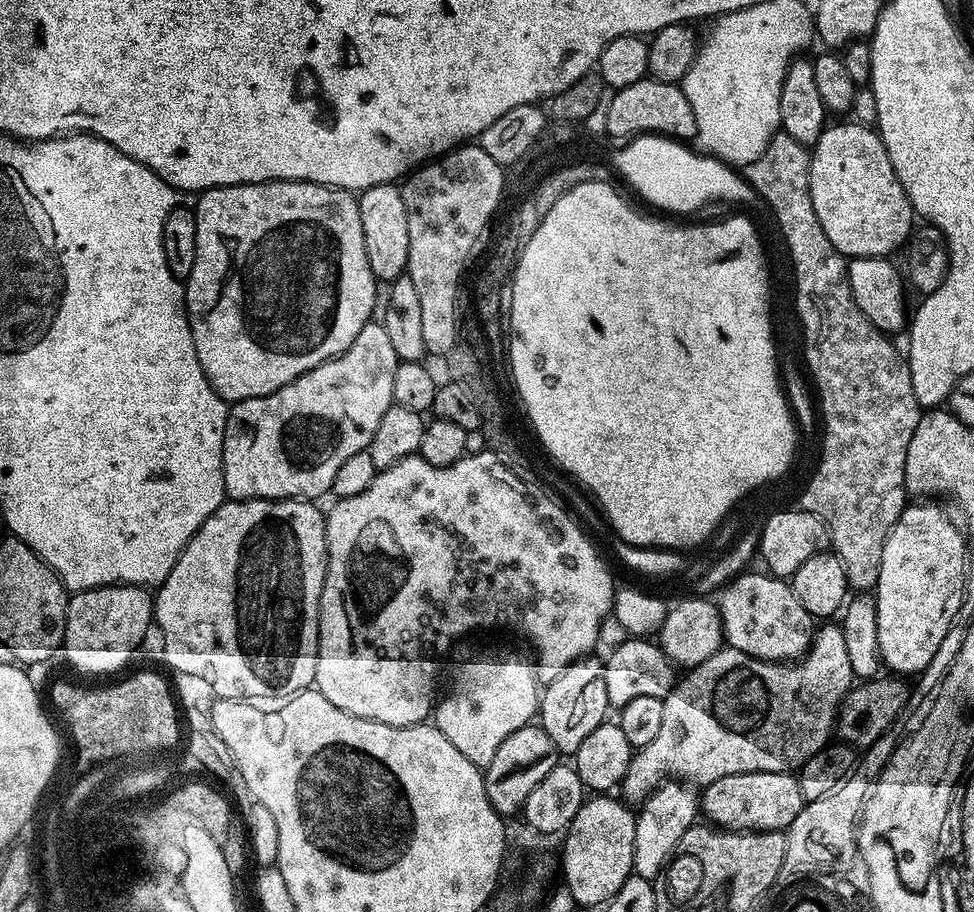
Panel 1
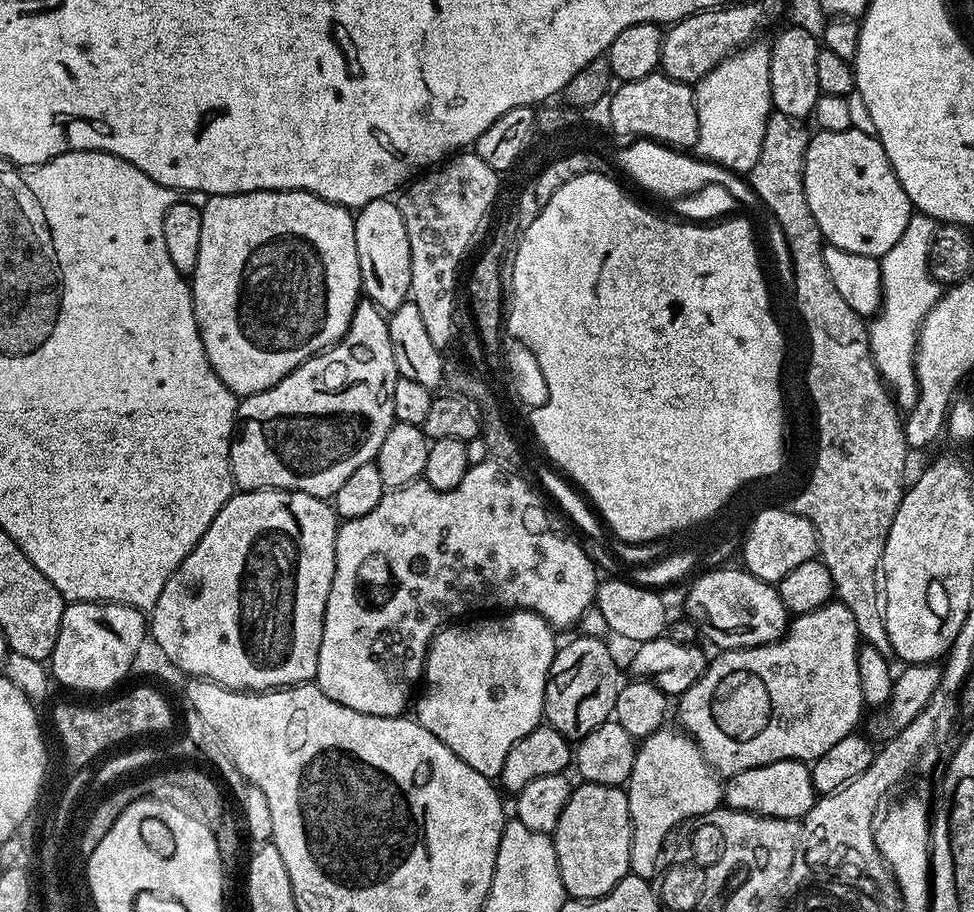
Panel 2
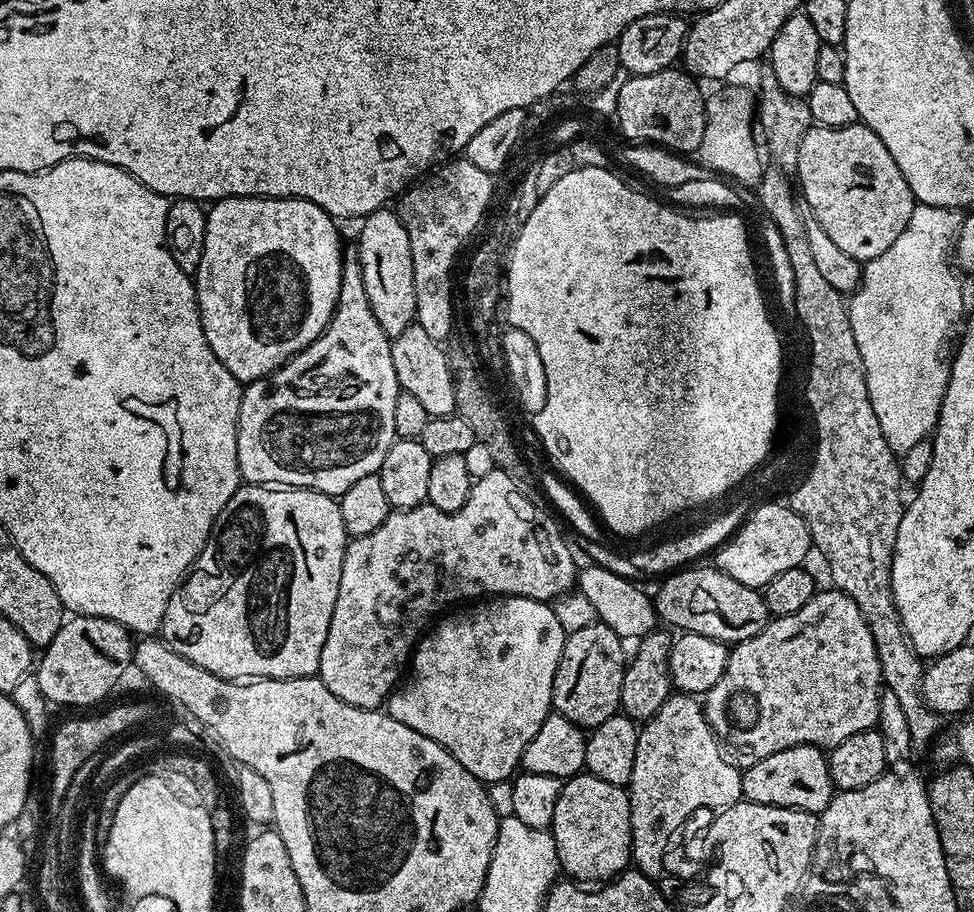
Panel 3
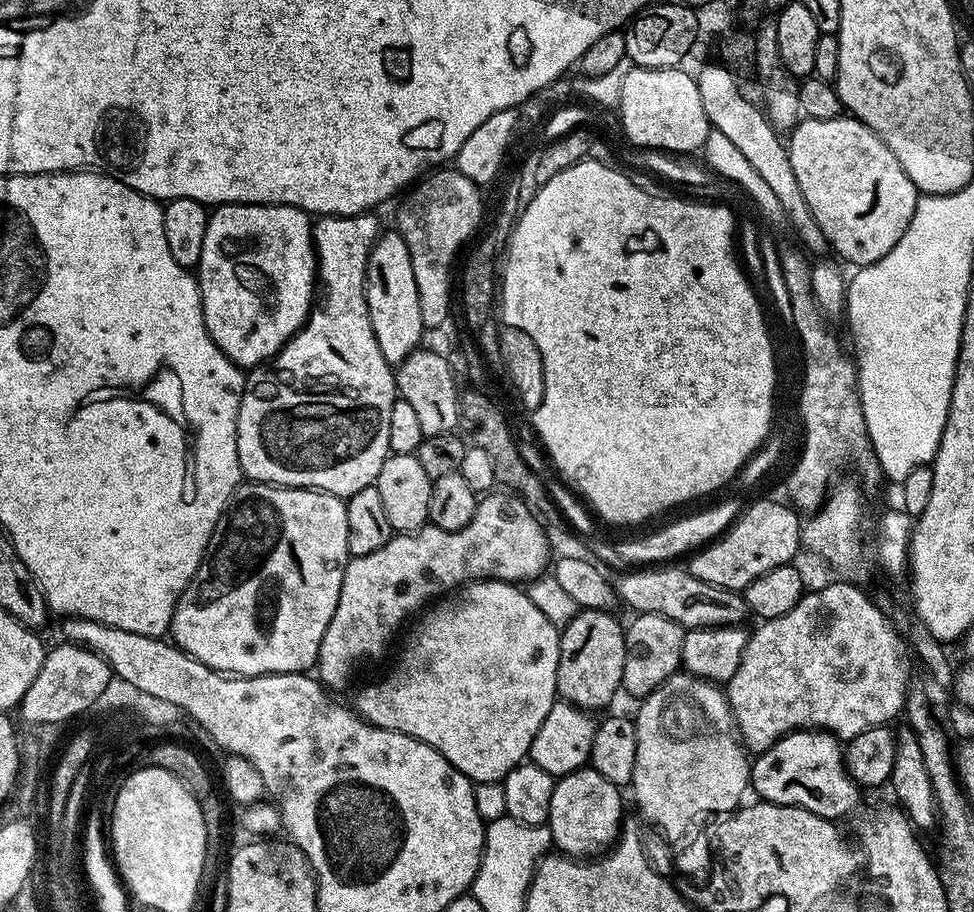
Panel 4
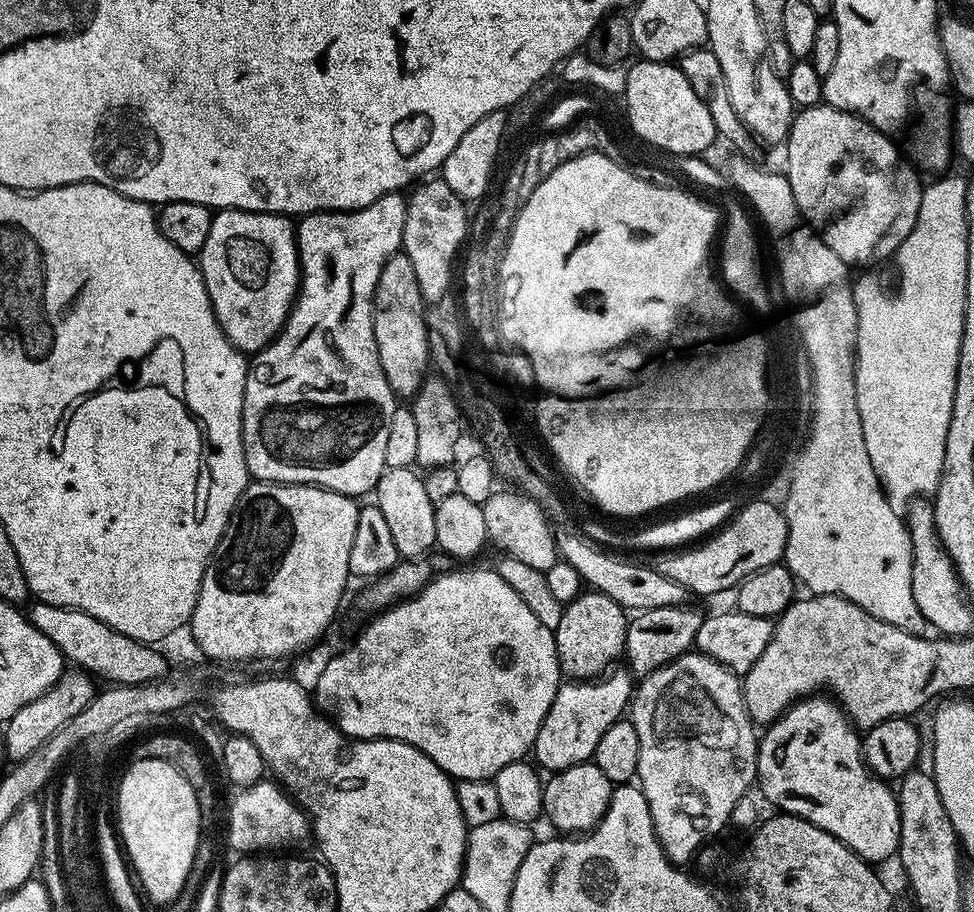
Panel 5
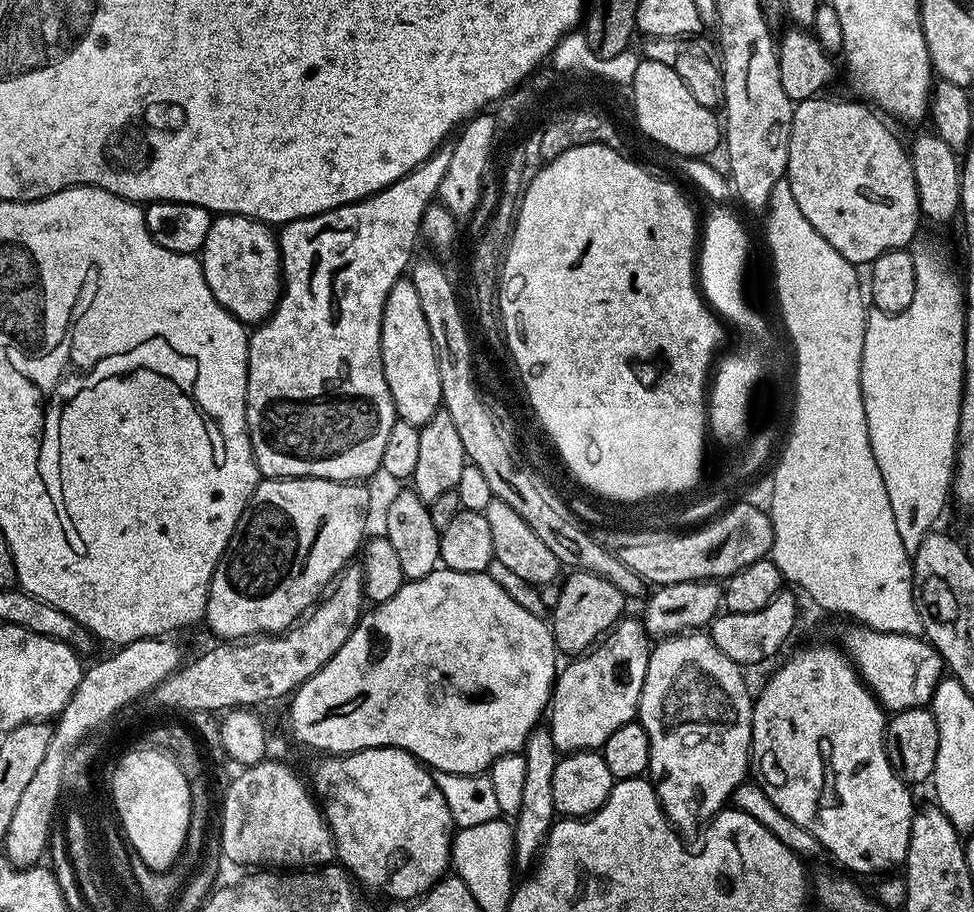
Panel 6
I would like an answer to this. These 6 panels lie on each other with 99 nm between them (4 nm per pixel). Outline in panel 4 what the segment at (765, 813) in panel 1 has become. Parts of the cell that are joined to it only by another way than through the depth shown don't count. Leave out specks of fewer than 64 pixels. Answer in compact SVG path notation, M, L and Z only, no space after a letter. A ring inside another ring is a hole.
M801 730L783 736L774 746L759 753L751 761L750 788L761 801L804 807L814 814L833 822L839 816L852 812L862 795L861 789L850 778L844 765L841 741L831 732Z

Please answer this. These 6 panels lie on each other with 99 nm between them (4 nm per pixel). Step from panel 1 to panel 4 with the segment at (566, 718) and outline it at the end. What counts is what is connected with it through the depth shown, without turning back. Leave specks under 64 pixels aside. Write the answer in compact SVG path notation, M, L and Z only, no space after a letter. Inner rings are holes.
M585 608L560 633L556 690L561 701L585 710L604 708L616 692L621 691L622 666L626 662L626 642L623 623L612 617L611 611Z

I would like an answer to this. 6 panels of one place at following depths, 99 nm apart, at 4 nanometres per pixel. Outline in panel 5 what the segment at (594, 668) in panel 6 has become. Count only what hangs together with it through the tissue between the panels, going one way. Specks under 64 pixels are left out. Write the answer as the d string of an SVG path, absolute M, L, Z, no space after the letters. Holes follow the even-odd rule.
M609 671L591 682L561 683L546 718L542 718L542 730L538 730L538 738L532 747L535 763L545 773L561 772L570 766L589 763L602 734L606 734L612 723L629 711L634 680L627 671L616 671Z

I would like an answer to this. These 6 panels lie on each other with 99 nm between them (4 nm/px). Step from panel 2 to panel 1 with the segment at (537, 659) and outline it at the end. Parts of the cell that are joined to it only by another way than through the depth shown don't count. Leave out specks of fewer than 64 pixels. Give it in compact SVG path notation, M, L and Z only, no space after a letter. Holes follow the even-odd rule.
M476 656L473 660L464 660L452 676L452 689L445 696L443 693L435 705L434 727L446 734L446 738L454 742L454 747L462 750L462 754L466 754L466 758L470 758L470 762L482 770L487 768L490 758L494 758L498 746L502 746L502 742L506 742L514 730L533 723L537 715L542 688L536 685L537 669L533 661L528 660L520 656L508 656L505 660L500 656Z

